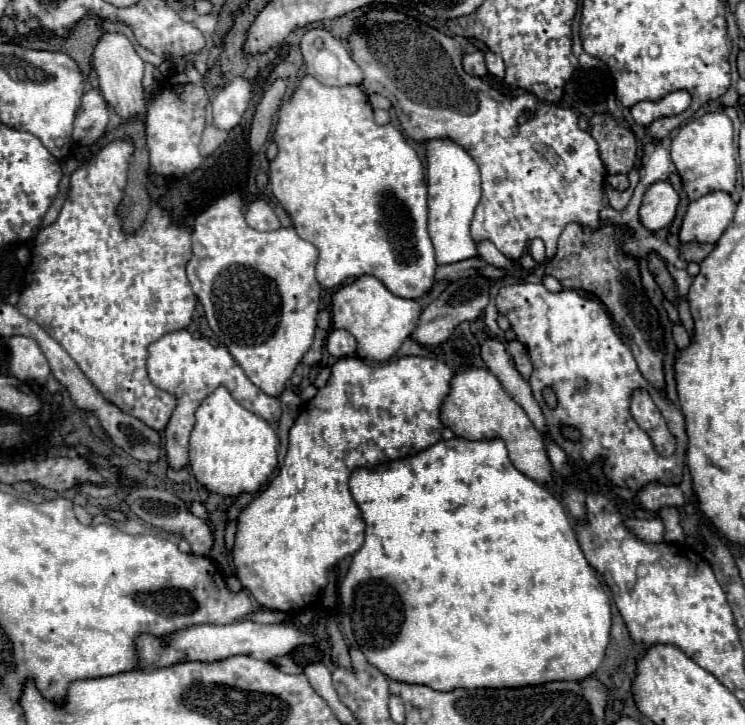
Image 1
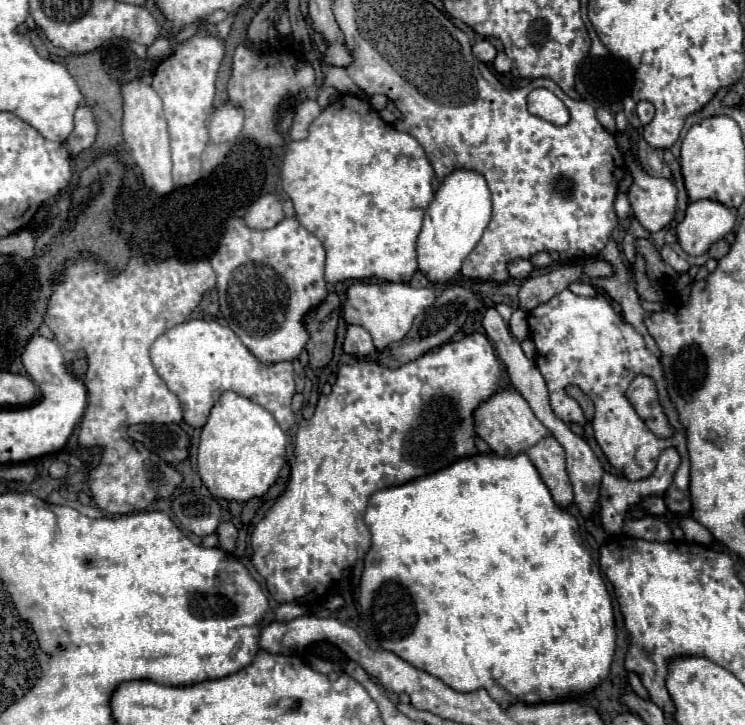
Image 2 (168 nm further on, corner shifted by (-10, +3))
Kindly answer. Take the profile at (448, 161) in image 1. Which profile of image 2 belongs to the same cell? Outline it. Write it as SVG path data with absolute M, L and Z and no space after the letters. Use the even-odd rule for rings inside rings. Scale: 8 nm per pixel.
M454 169L440 183L424 217L424 227L418 237L418 269L432 283L450 281L462 267L462 261L480 241L490 221L492 195L482 173L474 169Z

